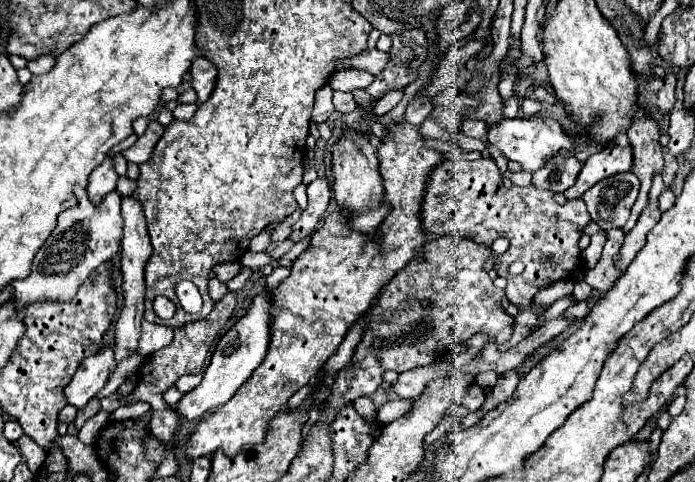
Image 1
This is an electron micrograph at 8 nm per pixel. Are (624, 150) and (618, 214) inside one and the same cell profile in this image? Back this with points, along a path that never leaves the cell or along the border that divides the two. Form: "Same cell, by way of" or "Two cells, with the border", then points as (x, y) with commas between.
Two cells, with the border (582, 198), (582, 195), (590, 187), (598, 184), (598, 181), (632, 170)

